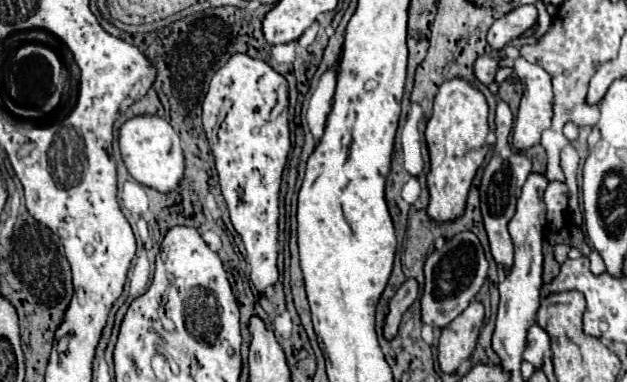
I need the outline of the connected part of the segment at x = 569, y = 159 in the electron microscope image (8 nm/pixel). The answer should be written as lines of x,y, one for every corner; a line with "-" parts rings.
568,144
568,146
562,150
562,160
560,160
560,164
562,164
562,170
566,172
568,184
572,184
572,188
576,186
576,168
578,168
578,162
580,162
578,152

